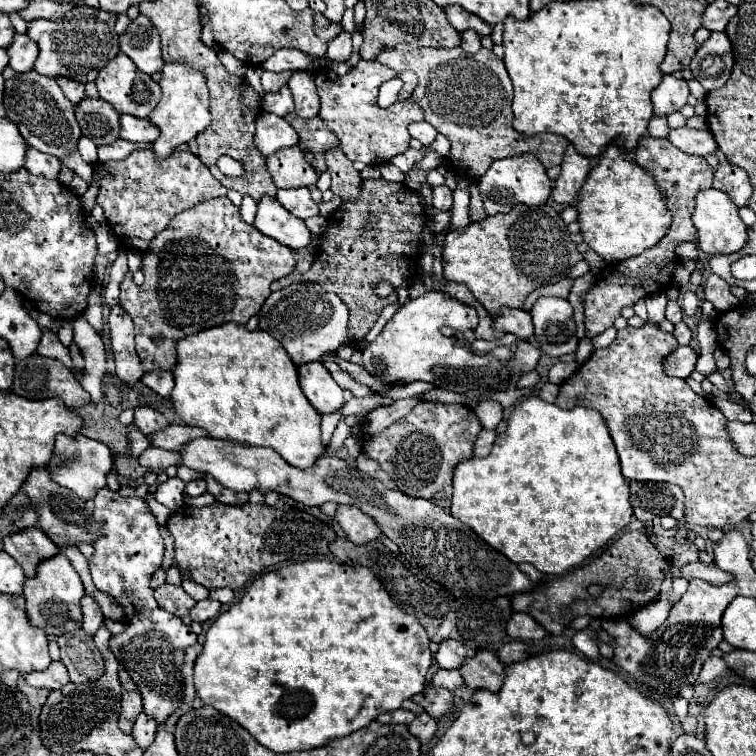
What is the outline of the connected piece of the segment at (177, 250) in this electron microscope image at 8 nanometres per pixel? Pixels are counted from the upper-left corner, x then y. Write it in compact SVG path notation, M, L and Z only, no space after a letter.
M213 197L201 205L195 205L193 209L187 209L185 213L179 213L169 223L169 229L157 233L143 255L141 269L145 275L143 285L135 285L133 273L127 273L121 283L119 303L135 323L137 353L141 357L143 369L171 371L177 363L175 345L179 339L199 333L201 329L223 325L227 321L245 325L253 315L259 313L261 305L271 295L271 283L293 273L295 259L291 249L285 249L285 245L279 241L265 237L253 225L245 225L237 213L237 207L227 197Z

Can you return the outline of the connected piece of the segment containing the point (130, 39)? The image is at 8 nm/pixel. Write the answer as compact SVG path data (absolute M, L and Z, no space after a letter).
M145 15L133 19L125 29L125 33L119 35L119 47L125 55L131 57L137 69L147 75L159 73L165 65L161 59L159 33L153 27L151 19Z

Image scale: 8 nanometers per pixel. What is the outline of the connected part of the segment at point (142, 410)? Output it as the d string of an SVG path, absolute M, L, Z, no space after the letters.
M137 407L135 409L135 425L143 435L153 435L157 431L163 431L169 423L159 411L155 411L151 407Z

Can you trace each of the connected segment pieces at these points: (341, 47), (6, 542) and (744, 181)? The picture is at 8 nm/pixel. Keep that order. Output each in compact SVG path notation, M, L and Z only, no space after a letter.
M343 31L333 41L329 41L325 59L329 63L341 63L341 61L347 61L349 57L351 57L351 35Z
M37 527L11 533L3 539L3 547L19 561L27 577L35 573L37 565L43 559L57 555L57 547L53 545L53 541L49 541L49 537L45 537L45 533L41 533L41 529Z
M727 161L719 163L719 167L715 169L713 187L725 191L737 207L745 207L753 191L753 187L749 185L747 173L735 165L729 165Z

